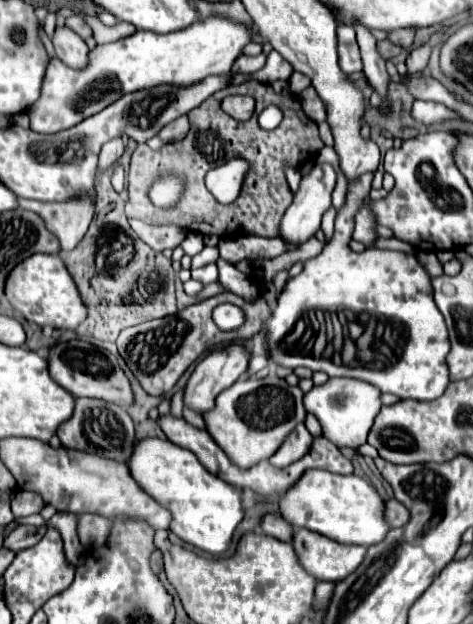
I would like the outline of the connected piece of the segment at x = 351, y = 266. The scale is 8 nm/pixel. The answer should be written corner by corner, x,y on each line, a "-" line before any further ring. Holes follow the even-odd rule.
364,173
358,181
350,183
346,203
336,215
332,241
324,245
318,257
308,259
304,263
304,271
288,279
284,291
278,295
278,305
266,321
266,355
268,361
278,367
308,367
312,371
326,371
330,377
366,381
382,393
392,393
398,399
432,401
442,397
450,383
446,365
450,341
444,317
432,299
430,275
414,255
388,249
366,249
362,253
354,253
348,247
354,229
354,209
362,197
368,197
372,177
374,173
-
318,313
322,313
322,317
326,317
326,313
370,313
370,317
378,317
378,321
398,321
398,325
402,325
402,333
406,333
398,361
394,361
394,365
386,365
386,369
342,369
342,365
334,365
334,361
314,357
308,351
308,341
310,333
314,333
310,321

